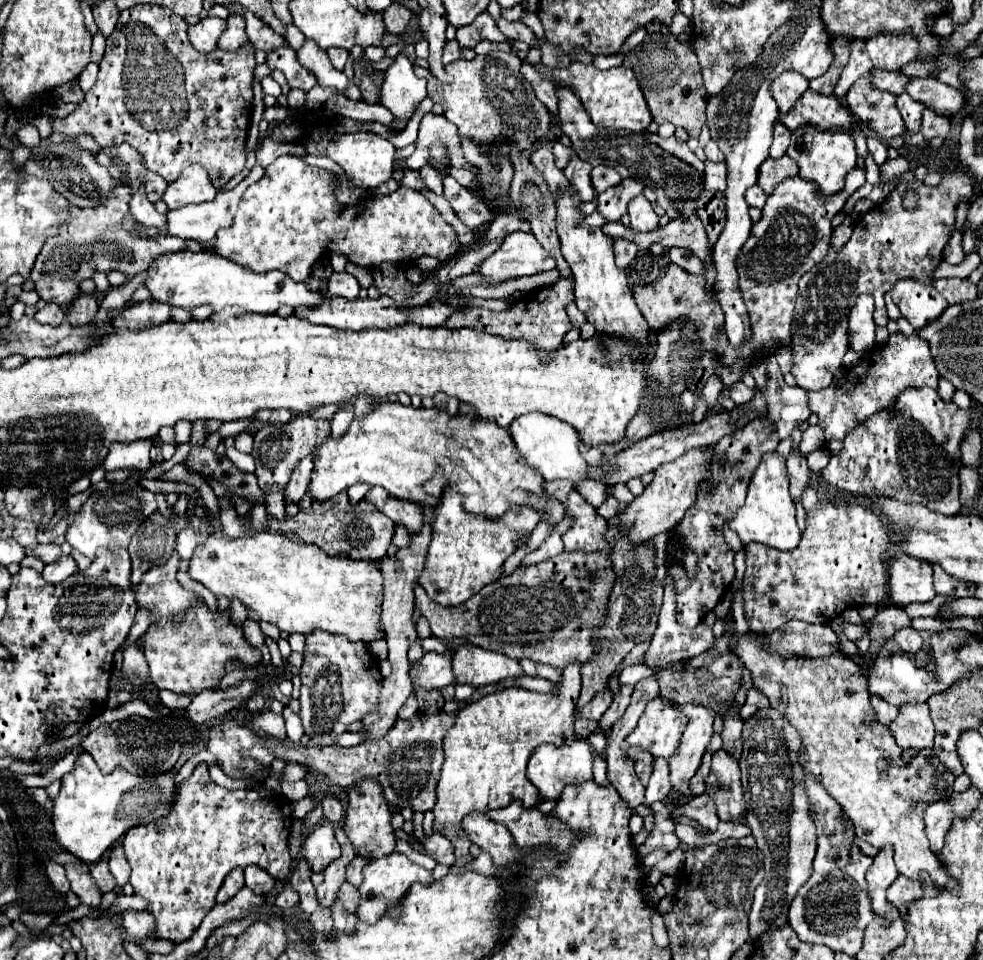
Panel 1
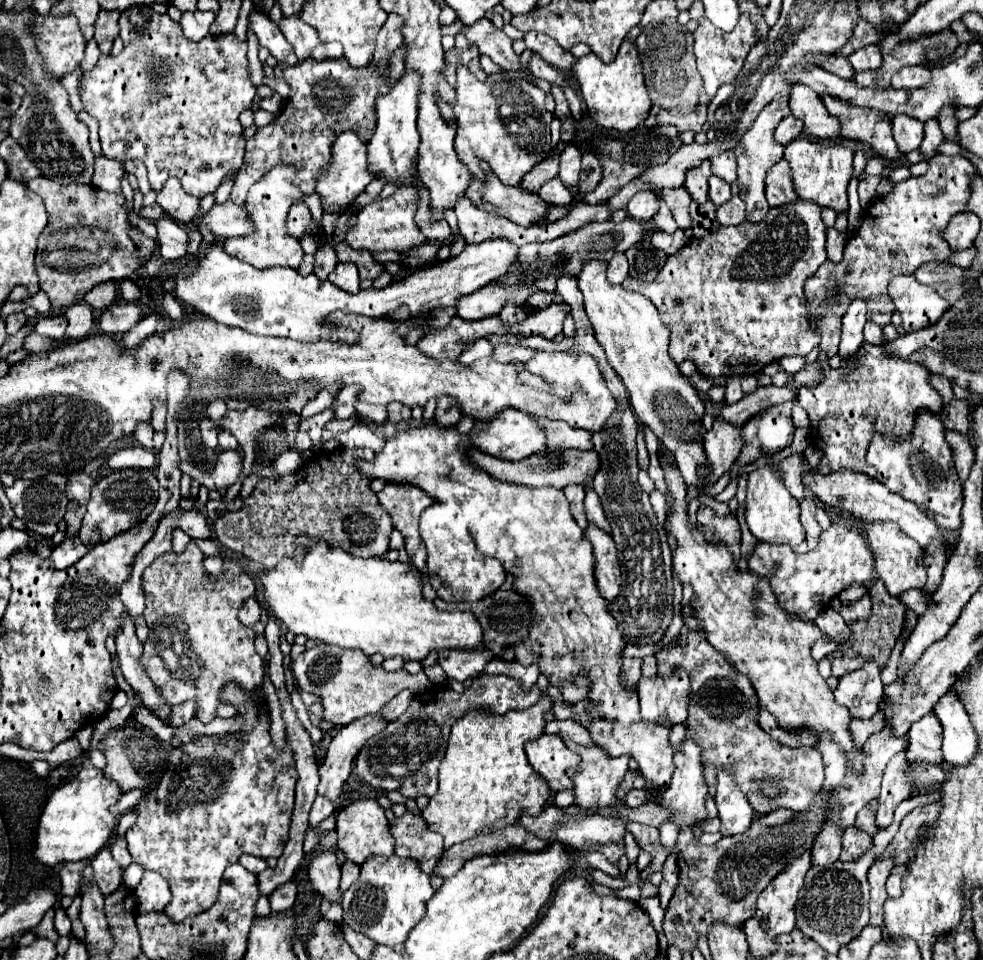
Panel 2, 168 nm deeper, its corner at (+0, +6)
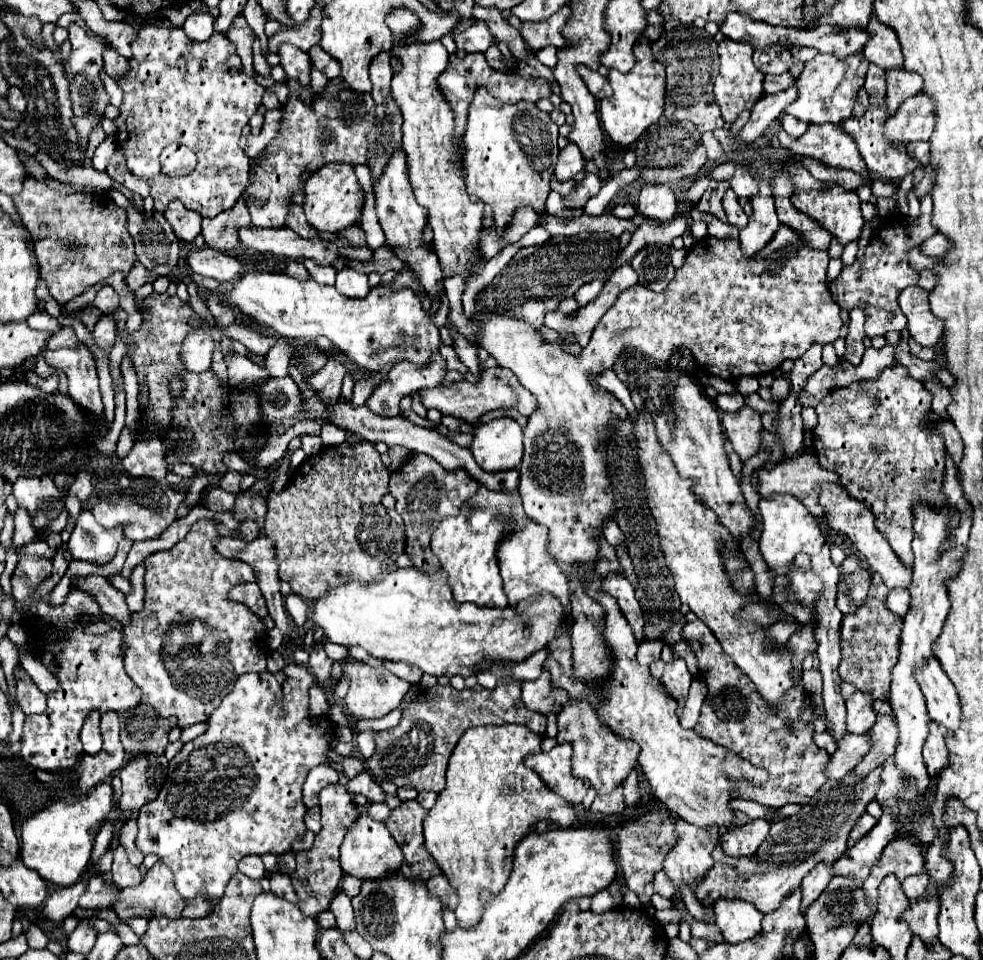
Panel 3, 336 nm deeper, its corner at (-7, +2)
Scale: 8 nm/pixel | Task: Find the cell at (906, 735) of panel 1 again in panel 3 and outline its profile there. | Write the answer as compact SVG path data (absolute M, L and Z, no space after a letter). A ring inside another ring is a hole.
M931 722L929 724L929 736L925 740L923 746L923 758L929 770L929 776L935 780L935 776L939 776L939 772L947 766L947 746L945 746L945 736L949 734L947 728L943 728L941 724Z

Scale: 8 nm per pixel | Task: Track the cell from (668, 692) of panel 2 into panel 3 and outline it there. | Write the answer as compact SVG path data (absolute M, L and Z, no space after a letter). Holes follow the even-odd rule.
M673 658L671 662L657 660L655 664L651 664L651 674L661 680L661 684L667 688L667 692L677 700L681 708L687 700L687 692L691 684L691 674L685 662L681 658Z

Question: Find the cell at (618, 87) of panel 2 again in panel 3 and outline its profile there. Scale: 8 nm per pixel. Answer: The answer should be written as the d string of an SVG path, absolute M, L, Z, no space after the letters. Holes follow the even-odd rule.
M641 36L635 44L635 66L629 74L611 72L609 70L609 84L613 88L613 96L599 100L599 112L605 132L615 144L629 146L633 144L651 124L659 122L665 108L665 66L657 62L651 52L651 42Z

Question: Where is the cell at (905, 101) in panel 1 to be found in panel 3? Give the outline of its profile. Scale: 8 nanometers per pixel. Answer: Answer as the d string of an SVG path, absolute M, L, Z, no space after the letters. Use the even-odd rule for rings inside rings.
M929 142L909 144L907 154L909 154L913 160L917 160L919 164L929 164Z

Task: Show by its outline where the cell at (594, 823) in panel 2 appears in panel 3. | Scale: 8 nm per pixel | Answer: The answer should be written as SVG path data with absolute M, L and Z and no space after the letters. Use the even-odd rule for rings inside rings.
M657 808L641 814L627 826L619 830L619 844L617 844L617 862L621 868L621 876L625 878L625 884L635 894L643 894L643 888L647 884L653 884L655 874L663 866L663 856L675 846L675 812L667 812L667 808Z

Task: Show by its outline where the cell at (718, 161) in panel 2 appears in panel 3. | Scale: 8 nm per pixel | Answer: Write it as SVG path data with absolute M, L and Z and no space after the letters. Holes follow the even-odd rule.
M737 166L733 178L731 178L731 188L739 198L749 198L755 194L755 180L747 172L745 166Z

